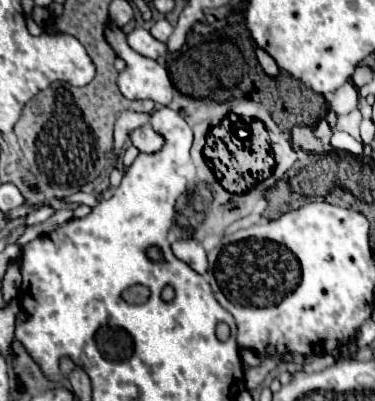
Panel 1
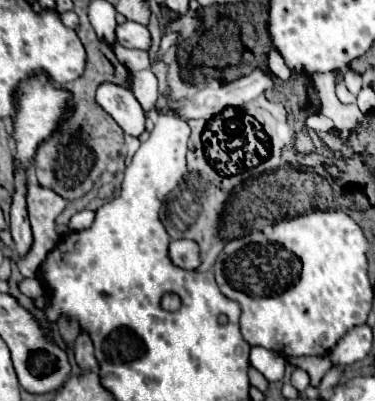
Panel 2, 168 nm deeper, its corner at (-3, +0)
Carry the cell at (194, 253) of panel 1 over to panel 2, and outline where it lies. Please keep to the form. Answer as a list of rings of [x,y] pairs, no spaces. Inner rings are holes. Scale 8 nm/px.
[[[189,239],[171,241],[169,243],[169,259],[173,265],[181,269],[197,269],[199,267],[199,247]]]

